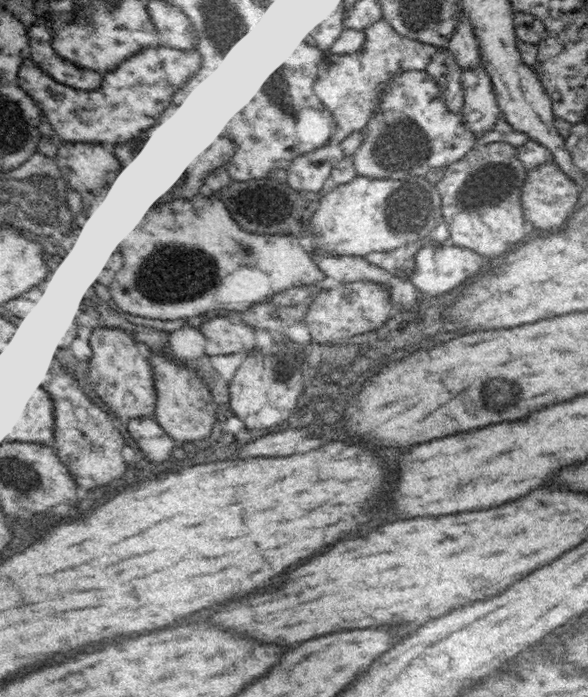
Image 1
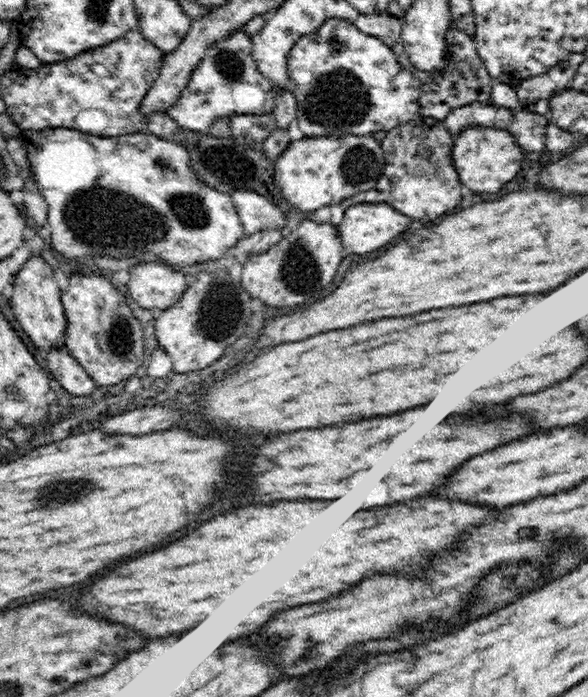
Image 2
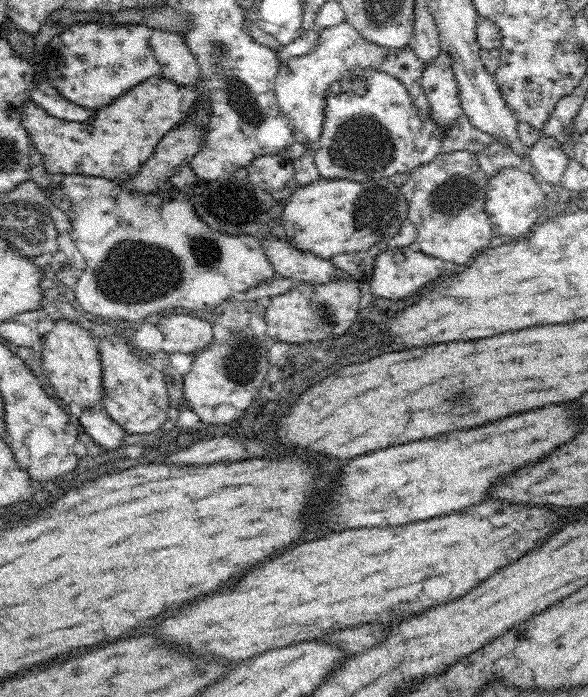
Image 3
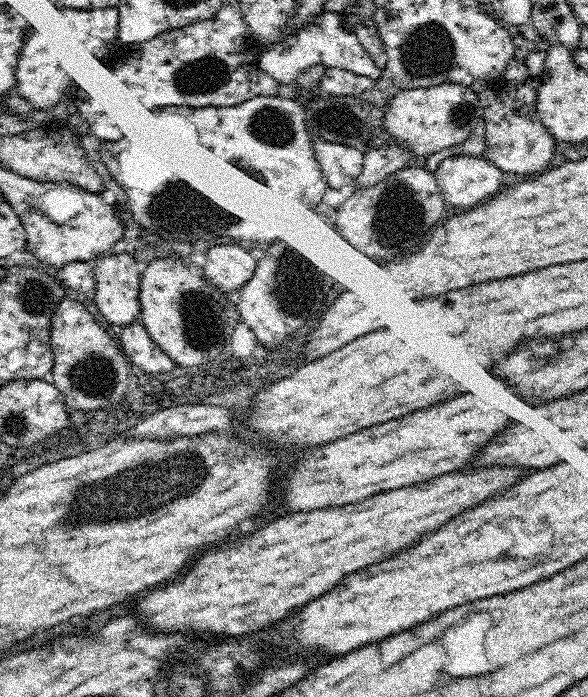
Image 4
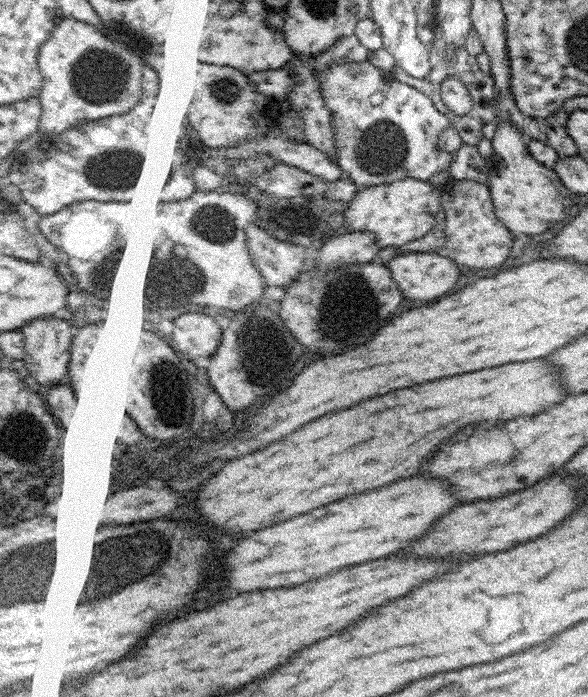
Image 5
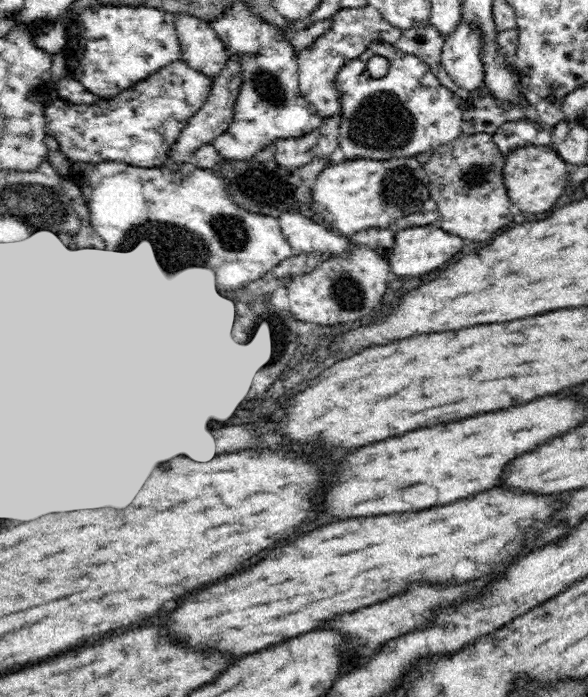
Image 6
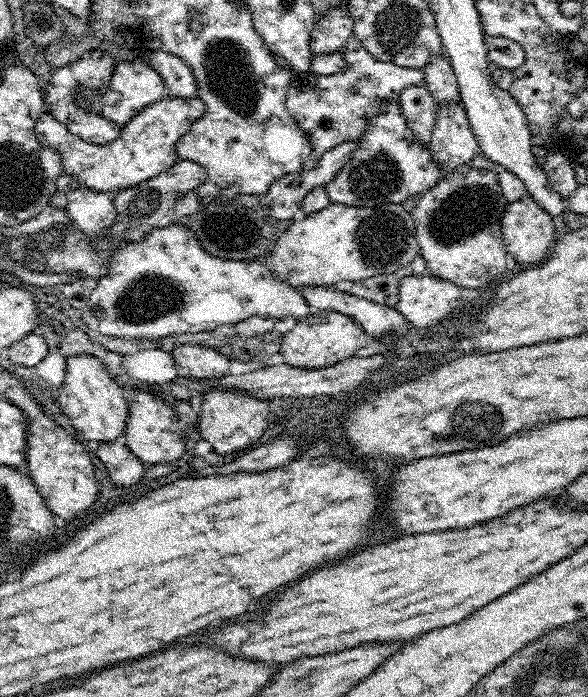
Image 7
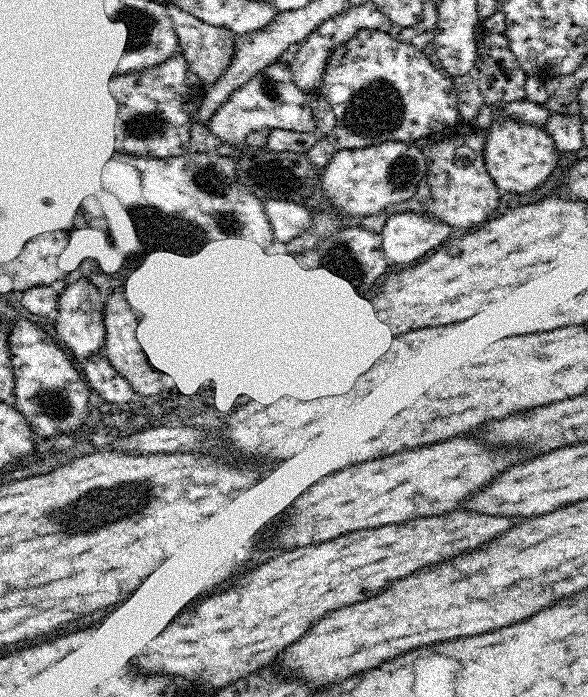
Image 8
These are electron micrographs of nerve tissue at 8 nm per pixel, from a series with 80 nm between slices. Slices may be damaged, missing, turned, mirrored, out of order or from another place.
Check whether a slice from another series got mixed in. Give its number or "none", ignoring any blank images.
none

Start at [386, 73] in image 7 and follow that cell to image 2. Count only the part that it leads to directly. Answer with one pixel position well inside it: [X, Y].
[302, 15]

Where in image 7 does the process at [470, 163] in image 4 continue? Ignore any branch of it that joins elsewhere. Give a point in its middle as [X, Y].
[424, 301]

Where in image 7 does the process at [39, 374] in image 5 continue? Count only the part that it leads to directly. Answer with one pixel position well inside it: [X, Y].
[93, 401]

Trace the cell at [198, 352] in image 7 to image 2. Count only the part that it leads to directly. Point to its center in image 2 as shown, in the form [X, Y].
[155, 286]

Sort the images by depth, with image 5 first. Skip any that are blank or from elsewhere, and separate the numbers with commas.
5, 4, 8, 2, 6, 3, 1, 7

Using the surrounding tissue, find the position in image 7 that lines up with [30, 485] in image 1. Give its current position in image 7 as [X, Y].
[1, 505]

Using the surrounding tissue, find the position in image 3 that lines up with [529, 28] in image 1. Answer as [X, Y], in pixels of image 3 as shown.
[494, 35]

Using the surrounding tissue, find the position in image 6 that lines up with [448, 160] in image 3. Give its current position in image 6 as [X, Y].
[471, 142]

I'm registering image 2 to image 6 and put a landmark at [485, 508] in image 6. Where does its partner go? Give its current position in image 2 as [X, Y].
[445, 511]

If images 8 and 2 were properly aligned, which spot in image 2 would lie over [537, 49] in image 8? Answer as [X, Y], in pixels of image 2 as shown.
[507, 50]

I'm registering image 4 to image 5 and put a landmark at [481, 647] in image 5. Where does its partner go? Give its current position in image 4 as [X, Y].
[507, 573]

